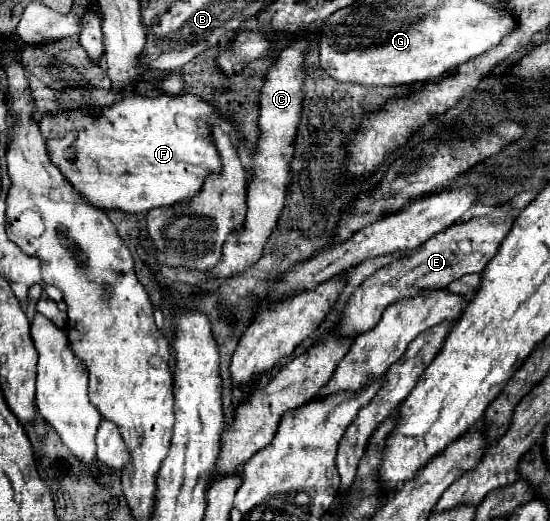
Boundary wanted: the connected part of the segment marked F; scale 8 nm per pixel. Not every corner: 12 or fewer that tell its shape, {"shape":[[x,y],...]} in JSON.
{"shape":[[194,95],[46,113],[52,163],[80,197],[132,215],[220,171]]}

